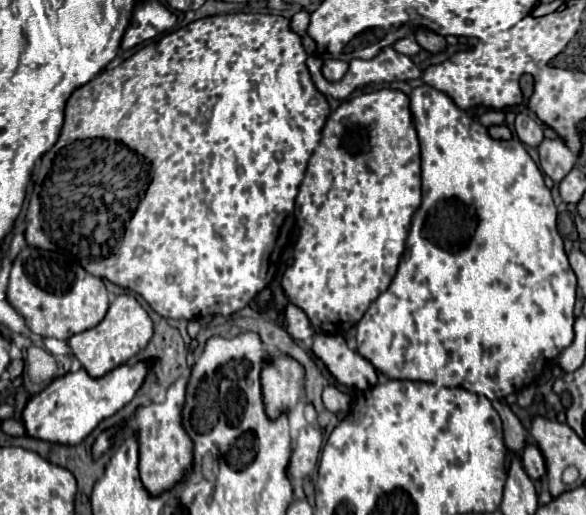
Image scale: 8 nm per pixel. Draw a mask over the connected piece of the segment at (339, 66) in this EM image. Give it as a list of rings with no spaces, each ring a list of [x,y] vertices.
[[[328,59],[324,61],[324,67],[322,67],[322,73],[328,81],[338,81],[342,79],[342,75],[348,71],[348,63],[346,61],[338,61],[338,59]]]

